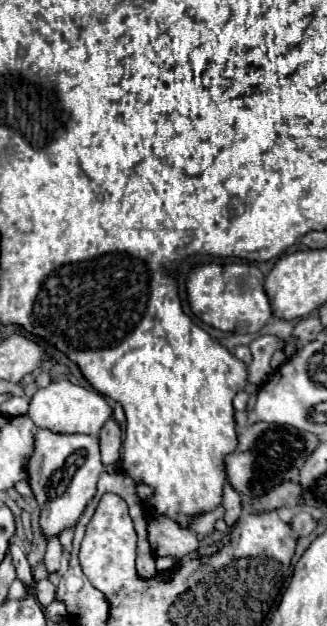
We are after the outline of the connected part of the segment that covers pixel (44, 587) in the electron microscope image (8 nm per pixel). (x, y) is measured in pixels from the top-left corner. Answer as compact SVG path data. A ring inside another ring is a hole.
M48 578L40 580L36 584L36 600L38 600L40 606L48 606L54 600L54 596L56 596L56 588Z

